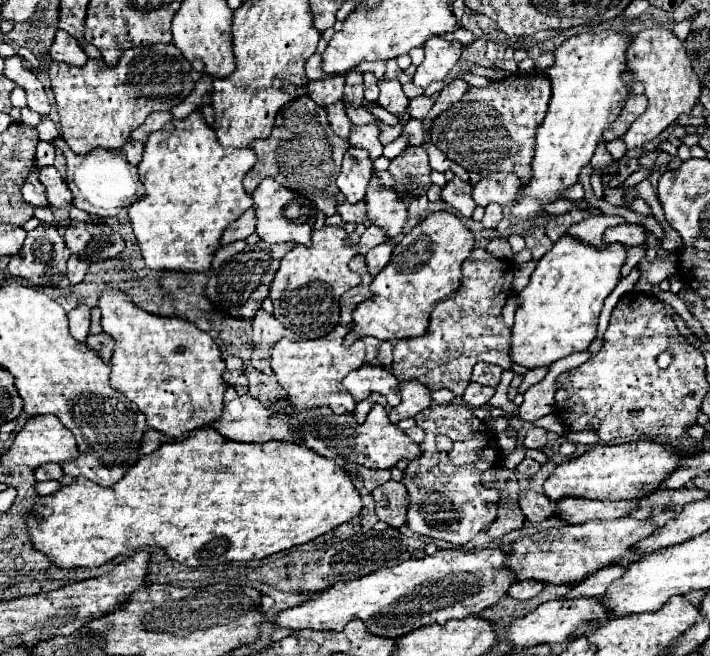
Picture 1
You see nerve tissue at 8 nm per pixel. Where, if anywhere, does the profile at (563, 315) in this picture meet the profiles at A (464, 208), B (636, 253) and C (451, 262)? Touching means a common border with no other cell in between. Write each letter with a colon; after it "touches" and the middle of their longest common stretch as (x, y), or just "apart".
A: apart
B: touches (623, 263)
C: apart

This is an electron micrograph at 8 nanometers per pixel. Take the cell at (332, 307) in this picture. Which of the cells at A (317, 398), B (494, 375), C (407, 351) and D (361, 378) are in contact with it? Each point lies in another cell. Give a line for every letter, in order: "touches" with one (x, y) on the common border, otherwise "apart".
A: touches (320, 336)
B: apart
C: apart
D: apart

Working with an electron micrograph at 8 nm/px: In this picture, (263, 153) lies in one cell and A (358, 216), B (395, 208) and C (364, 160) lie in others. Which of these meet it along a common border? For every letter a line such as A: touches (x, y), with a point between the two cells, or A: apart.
A: touches (336, 201)
B: apart
C: touches (339, 169)

